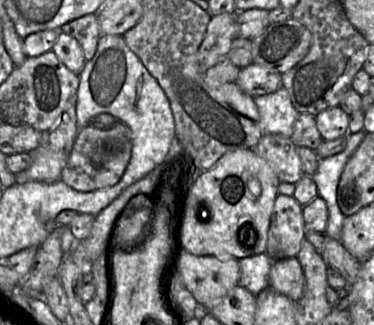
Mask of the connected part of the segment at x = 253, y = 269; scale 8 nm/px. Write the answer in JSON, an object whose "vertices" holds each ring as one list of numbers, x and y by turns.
{"vertices":[[266,254,238,260,240,268,239,286,255,296,269,286,272,259]]}

